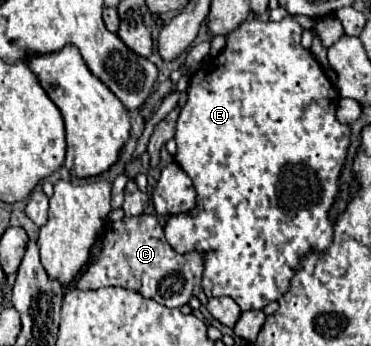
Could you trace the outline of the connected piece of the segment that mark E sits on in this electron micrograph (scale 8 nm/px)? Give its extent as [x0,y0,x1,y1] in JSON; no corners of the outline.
[164,18,350,310]

